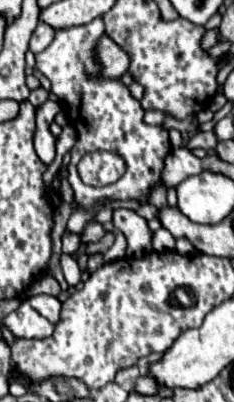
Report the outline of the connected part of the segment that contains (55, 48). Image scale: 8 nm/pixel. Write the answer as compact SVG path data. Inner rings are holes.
M97 17L91 23L75 25L67 29L59 29L55 33L53 43L37 53L37 69L51 81L51 93L61 97L65 101L69 123L77 131L77 141L71 149L71 161L69 161L69 183L75 191L75 201L79 207L89 207L99 199L147 199L147 189L151 183L159 179L159 173L163 169L163 159L171 153L167 131L163 131L159 125L151 127L143 123L143 109L139 101L135 101L129 95L129 89L119 81L97 81L99 67L93 63L93 51L97 45L97 39L105 33L103 19ZM91 151L113 151L125 157L127 171L125 175L111 185L105 187L91 187L85 185L77 173L77 163L83 159L83 155Z

